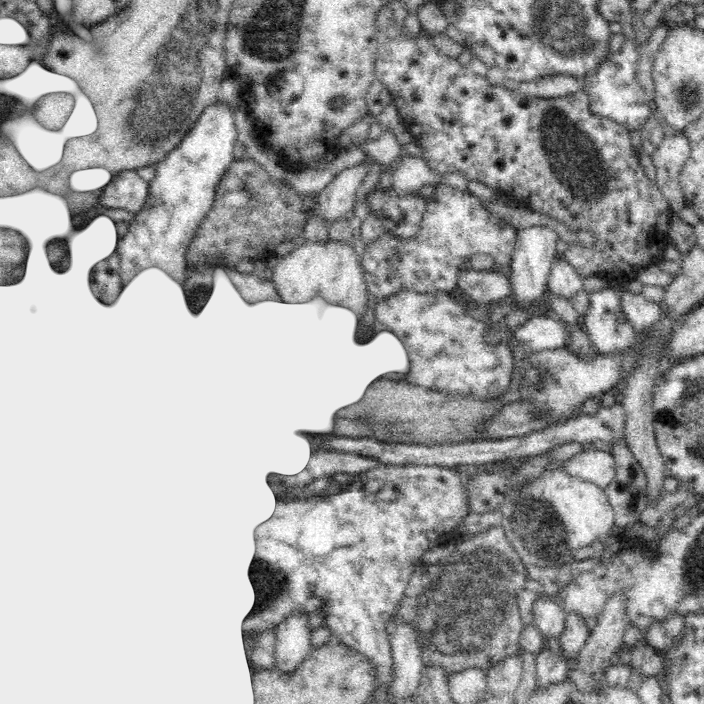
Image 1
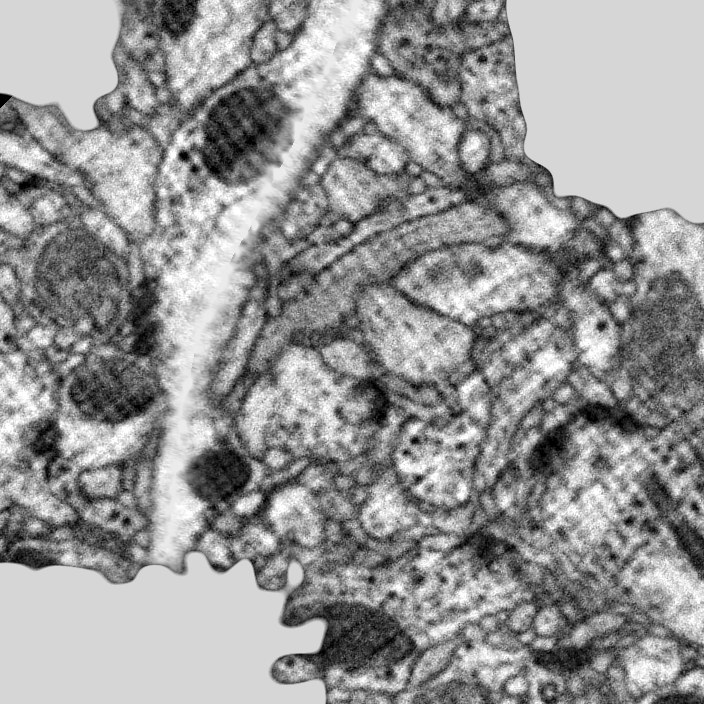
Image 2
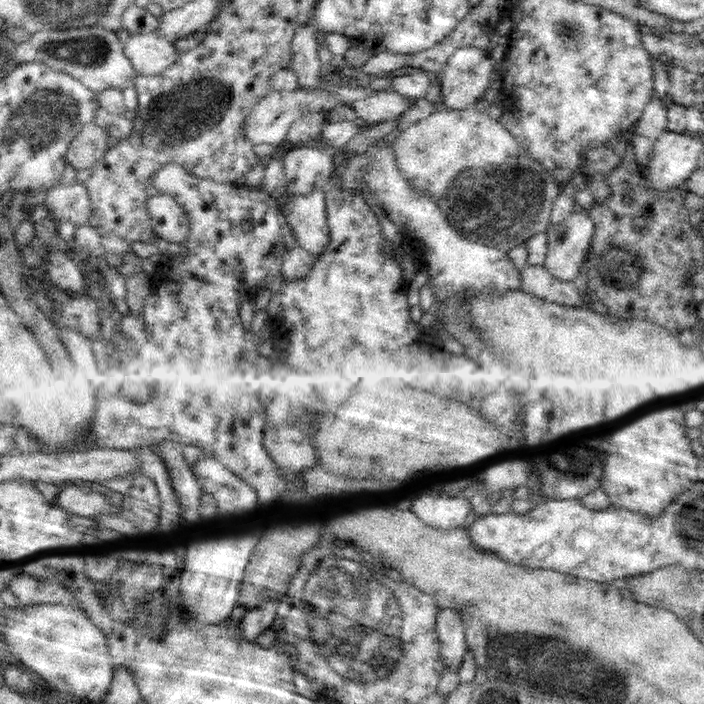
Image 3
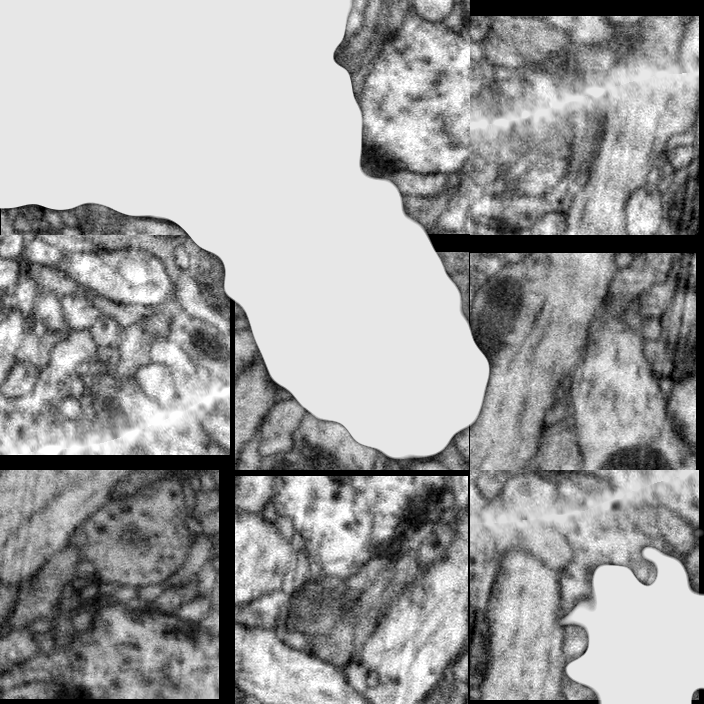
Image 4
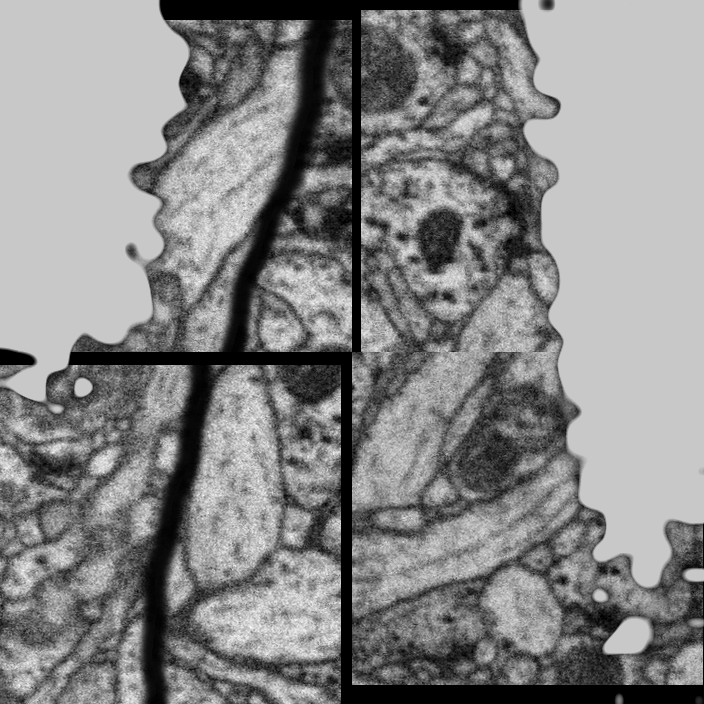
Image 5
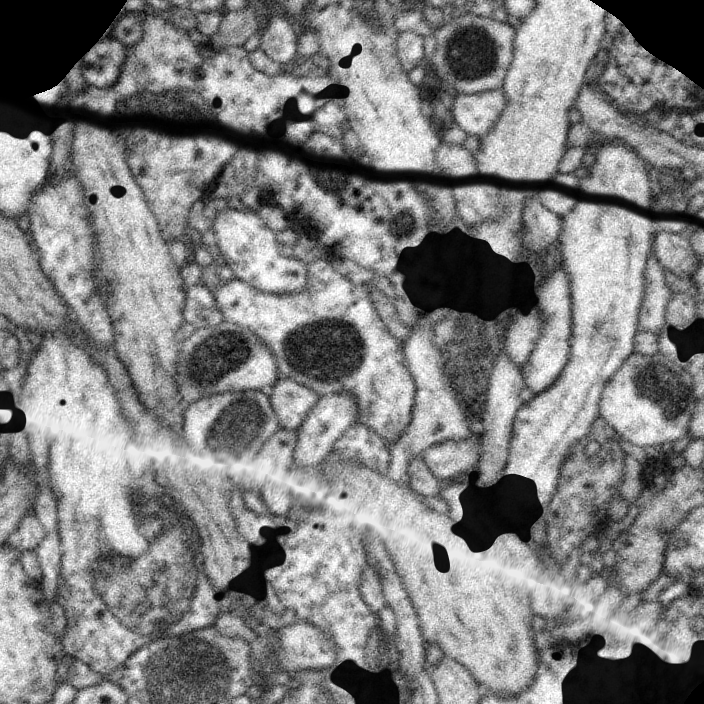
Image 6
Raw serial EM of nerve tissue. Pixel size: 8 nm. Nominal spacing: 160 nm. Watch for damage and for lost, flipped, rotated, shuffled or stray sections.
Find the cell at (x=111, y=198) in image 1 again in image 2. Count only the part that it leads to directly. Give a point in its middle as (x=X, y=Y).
(x=608, y=287)

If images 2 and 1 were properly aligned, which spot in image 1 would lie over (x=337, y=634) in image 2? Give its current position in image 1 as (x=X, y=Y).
(x=587, y=177)

